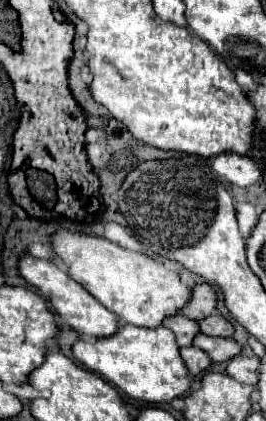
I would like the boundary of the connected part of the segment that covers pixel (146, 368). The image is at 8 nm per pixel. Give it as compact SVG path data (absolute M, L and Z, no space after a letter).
M121 326L111 338L99 338L97 342L87 342L81 338L73 346L73 354L87 370L101 374L101 378L107 378L107 382L129 398L143 400L147 404L171 402L173 398L181 398L191 390L189 372L179 354L175 334L165 326L159 326L159 330Z

